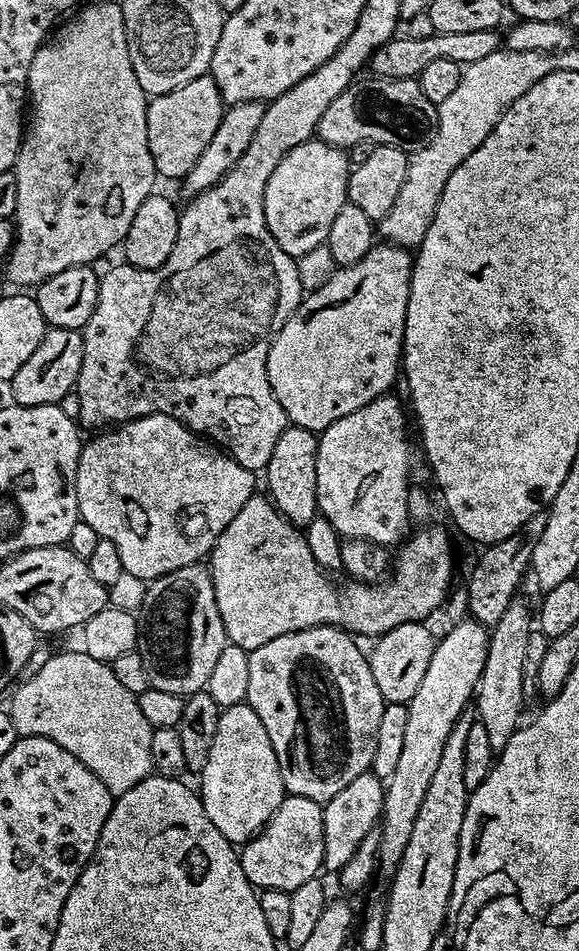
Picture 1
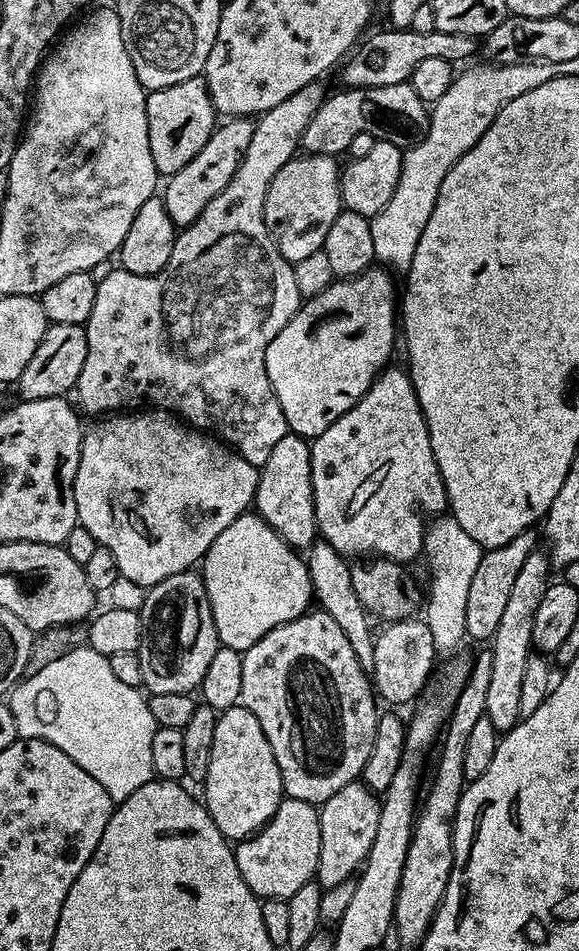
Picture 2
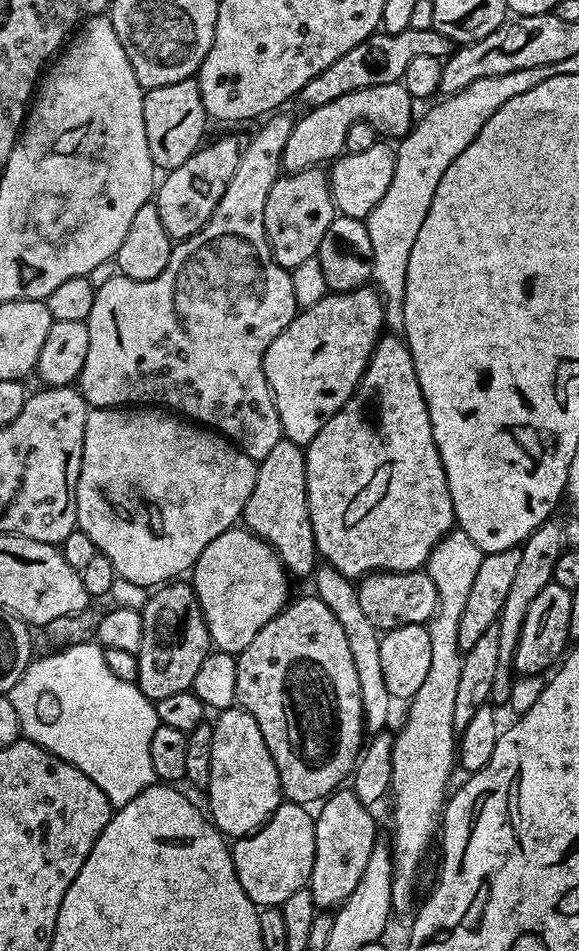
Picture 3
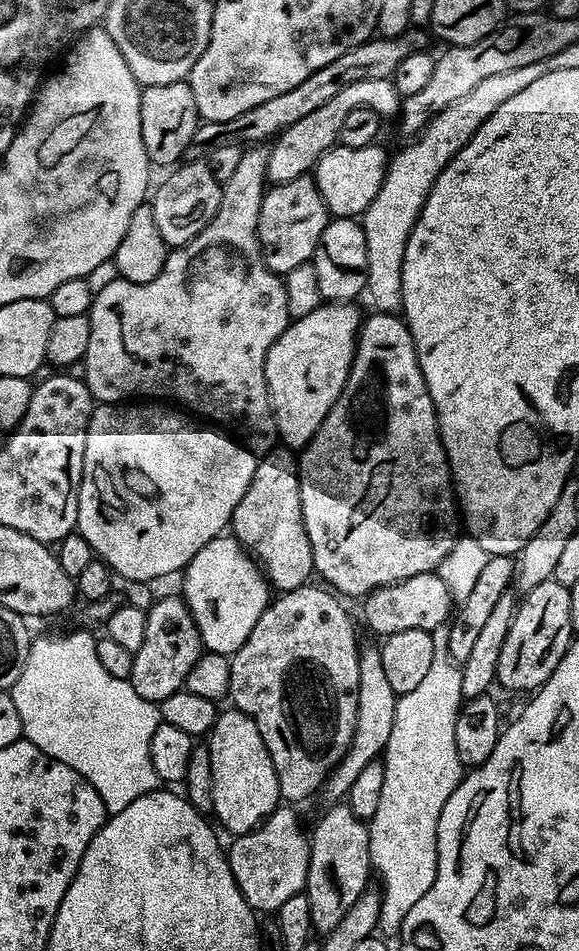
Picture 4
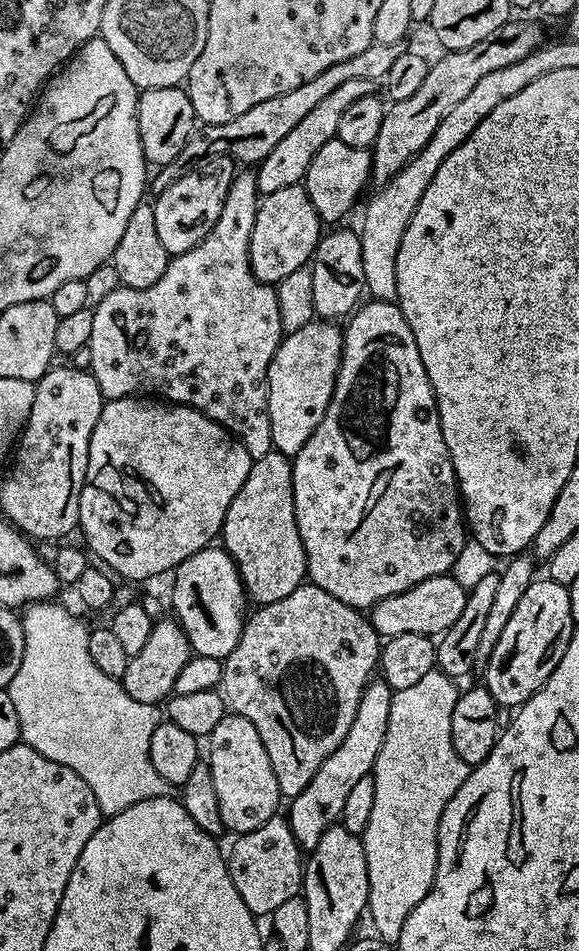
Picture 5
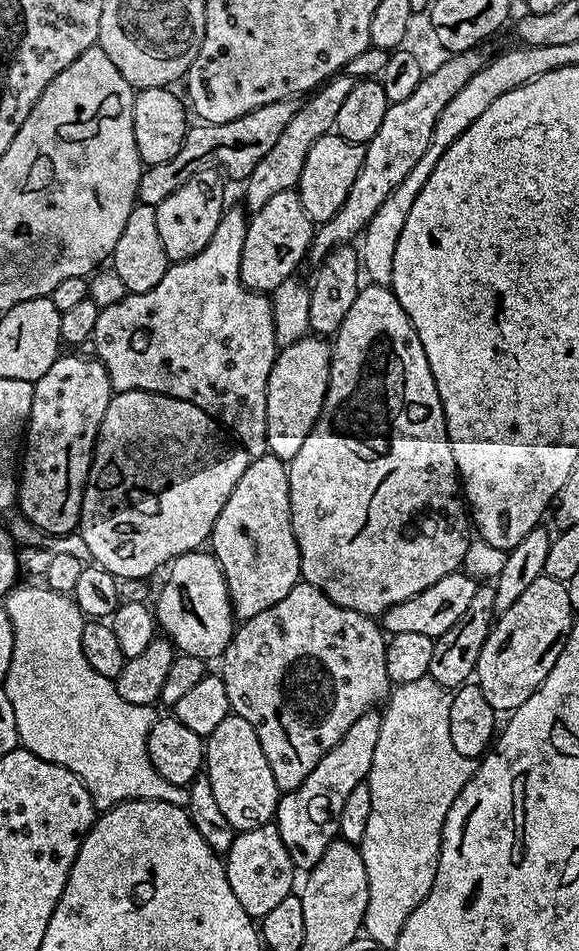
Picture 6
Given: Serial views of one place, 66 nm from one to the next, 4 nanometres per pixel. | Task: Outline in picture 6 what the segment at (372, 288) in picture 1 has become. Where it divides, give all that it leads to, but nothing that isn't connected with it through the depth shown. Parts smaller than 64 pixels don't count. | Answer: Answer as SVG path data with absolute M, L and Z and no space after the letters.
M316 334L306 335L298 342L277 351L276 361L268 375L266 438L269 453L279 460L292 460L294 454L298 454L302 442L306 442L306 434L310 434L316 425L328 389L331 361L329 341Z

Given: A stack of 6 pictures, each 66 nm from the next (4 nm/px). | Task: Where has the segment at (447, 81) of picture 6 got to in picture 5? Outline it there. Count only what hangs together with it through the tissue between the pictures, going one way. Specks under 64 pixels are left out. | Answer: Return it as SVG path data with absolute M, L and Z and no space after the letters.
M509 19L508 23L494 30L490 38L482 38L482 42L466 46L466 50L445 51L440 54L444 56L431 61L426 78L415 94L410 94L410 98L393 100L387 105L377 140L370 147L373 185L388 184L416 157L418 150L422 150L422 146L426 146L430 138L434 138L438 122L442 122L442 118L450 114L450 110L454 110L454 106L458 106L458 102L462 102L462 98L466 98L470 90L474 90L474 82L480 81L482 74L490 74L490 70L502 70L502 66L514 66L514 62L544 47L546 37L543 26L532 20L516 19Z

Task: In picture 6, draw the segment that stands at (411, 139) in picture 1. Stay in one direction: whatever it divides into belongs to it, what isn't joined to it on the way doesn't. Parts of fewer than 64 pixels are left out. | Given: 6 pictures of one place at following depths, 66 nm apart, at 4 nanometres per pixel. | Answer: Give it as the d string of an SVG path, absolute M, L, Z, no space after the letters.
M337 74L315 89L305 99L309 99L305 104L301 103L297 107L294 118L290 118L286 130L282 130L278 142L274 142L274 147L266 153L266 158L262 158L262 162L258 162L258 166L254 166L254 170L248 175L248 179L243 185L245 188L242 204L249 213L262 210L262 206L266 206L266 202L270 202L270 198L274 198L274 194L282 194L282 190L293 190L299 185L302 166L306 166L306 154L310 154L310 146L314 146L314 142L318 142L318 138L329 135L335 129L338 110L341 109L346 94L353 90L357 81L357 77Z

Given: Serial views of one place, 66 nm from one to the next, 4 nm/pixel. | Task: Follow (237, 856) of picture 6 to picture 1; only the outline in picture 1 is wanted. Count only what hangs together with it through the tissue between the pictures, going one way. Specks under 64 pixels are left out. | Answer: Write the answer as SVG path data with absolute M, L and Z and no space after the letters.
M285 795L283 802L274 810L267 824L239 849L242 874L257 890L273 888L292 893L302 886L304 880L313 879L314 874L324 868L324 809L321 801Z

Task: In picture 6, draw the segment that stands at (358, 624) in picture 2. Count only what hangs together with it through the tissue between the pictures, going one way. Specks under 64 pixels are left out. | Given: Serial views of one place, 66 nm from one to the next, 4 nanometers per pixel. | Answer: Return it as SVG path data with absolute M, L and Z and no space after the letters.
M369 710L346 730L346 734L310 770L310 774L293 792L281 795L276 804L274 823L282 834L282 842L292 859L292 867L297 870L310 870L326 854L326 846L340 834L340 815L346 798L354 791L354 786L365 783L368 771L374 762L374 750L378 746L378 730L381 713Z

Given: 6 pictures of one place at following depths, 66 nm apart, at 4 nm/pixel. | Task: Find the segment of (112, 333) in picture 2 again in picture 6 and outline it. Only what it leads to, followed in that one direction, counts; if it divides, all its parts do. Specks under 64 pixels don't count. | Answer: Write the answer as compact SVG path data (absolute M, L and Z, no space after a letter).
M229 207L224 216L218 222L218 230L206 242L206 246L194 258L189 260L177 260L169 263L166 274L162 274L162 282L154 286L154 290L134 292L126 295L120 302L114 302L114 306L106 306L100 309L98 322L92 331L91 343L96 344L95 359L106 370L106 374L112 383L113 393L117 392L153 392L159 396L169 396L190 402L198 406L209 418L216 421L221 429L227 430L238 441L240 447L248 451L249 457L269 455L268 439L266 438L266 394L268 393L268 375L276 361L278 345L276 335L272 329L272 301L267 295L253 292L247 288L240 277L240 263L242 262L242 242L246 242L246 230L248 229L249 217L243 207Z

